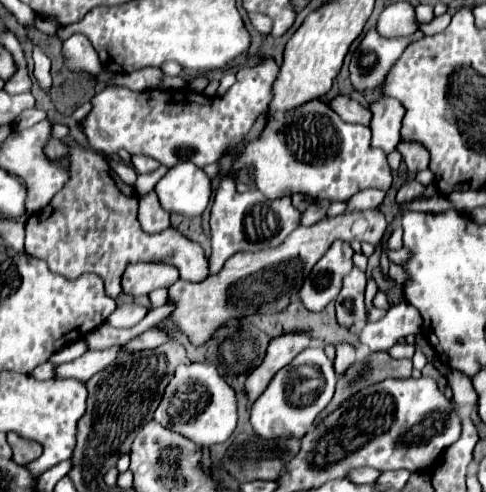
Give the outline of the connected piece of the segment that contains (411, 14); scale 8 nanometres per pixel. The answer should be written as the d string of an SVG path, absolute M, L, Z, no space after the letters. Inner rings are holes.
M397 1L385 7L377 21L377 33L385 37L411 37L419 31L415 7L409 1Z

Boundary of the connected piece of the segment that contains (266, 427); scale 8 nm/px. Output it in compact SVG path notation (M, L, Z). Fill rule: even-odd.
M305 349L301 351L287 367L283 367L263 395L255 401L251 409L251 425L257 435L264 439L277 439L279 437L302 438L305 431L313 427L317 415L331 403L335 393L335 371L333 363L327 359L323 349ZM301 369L315 371L319 377L301 377Z

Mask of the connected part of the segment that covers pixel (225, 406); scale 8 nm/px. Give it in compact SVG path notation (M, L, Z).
M181 365L165 389L165 395L155 411L155 421L163 427L169 427L171 431L177 431L179 435L185 435L197 445L211 447L231 437L237 425L237 399L233 389L213 365Z

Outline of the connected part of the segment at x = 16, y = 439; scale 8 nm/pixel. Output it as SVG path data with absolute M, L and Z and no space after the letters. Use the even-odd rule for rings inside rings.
M13 431L7 433L7 441L9 441L11 449L13 449L13 461L15 461L17 465L27 465L27 463L29 463L29 451L31 451L31 449L37 451L35 441L23 439L21 435L17 435L17 433L13 433Z

